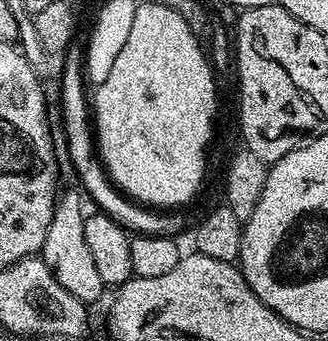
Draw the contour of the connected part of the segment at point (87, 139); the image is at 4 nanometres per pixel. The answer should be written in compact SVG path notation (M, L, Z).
M71 62L71 66L61 66L61 76L63 76L63 83L59 86L59 106L63 109L63 115L61 115L61 121L63 124L63 137L65 139L66 147L66 157L71 160L71 166L75 169L75 174L79 177L79 182L81 185L87 189L87 194L90 198L90 201L97 205L100 202L103 202L102 206L98 209L101 211L102 208L107 206L106 210L103 213L107 213L108 210L115 210L115 214L119 214L119 223L122 224L128 231L138 232L139 234L166 234L168 236L178 235L178 230L182 228L183 222L179 218L174 218L174 213L171 212L156 212L151 208L144 208L142 205L136 204L130 197L126 197L124 202L119 202L123 194L120 194L118 198L115 196L119 193L117 189L114 194L111 194L111 191L115 189L115 186L110 190L107 190L107 186L103 186L104 178L99 178L99 172L105 168L102 161L97 157L97 138L93 133L93 114L89 109L89 94L83 91L83 84L85 85L84 77L84 63L80 63L78 66L75 66L75 62Z

